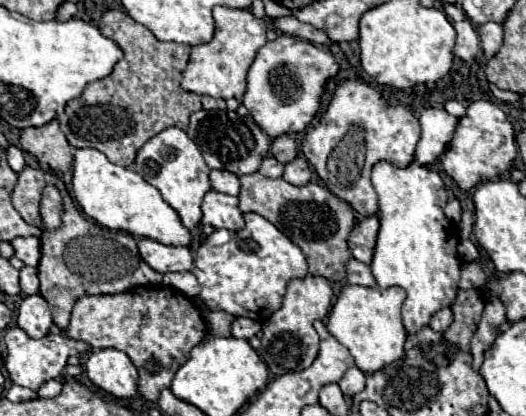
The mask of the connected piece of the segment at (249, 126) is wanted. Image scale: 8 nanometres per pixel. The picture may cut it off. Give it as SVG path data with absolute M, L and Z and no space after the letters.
M200 110L190 116L190 126L188 126L188 136L198 144L202 150L202 156L206 164L214 170L228 170L234 172L236 176L242 174L252 174L260 168L260 162L268 156L270 150L270 136L258 128L258 124L252 120L252 116L228 116L228 112L220 110Z

